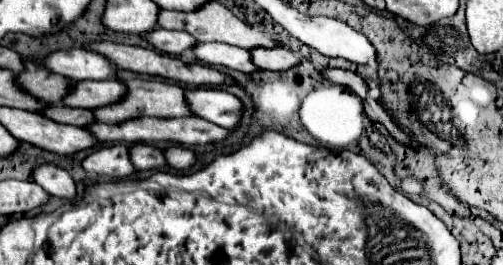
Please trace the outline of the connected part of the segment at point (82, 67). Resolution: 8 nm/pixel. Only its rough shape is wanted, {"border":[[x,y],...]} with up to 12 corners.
{"border":[[89,49],[55,51],[45,67],[71,81],[105,81],[115,63]]}

